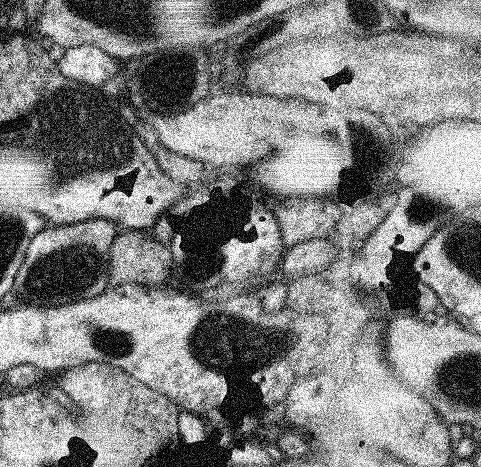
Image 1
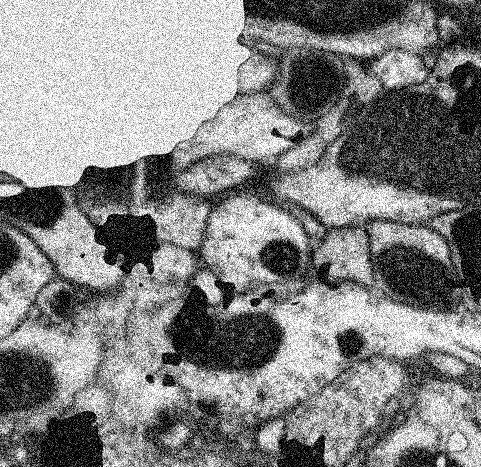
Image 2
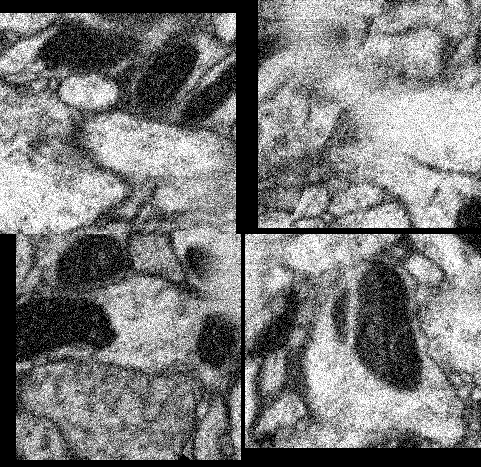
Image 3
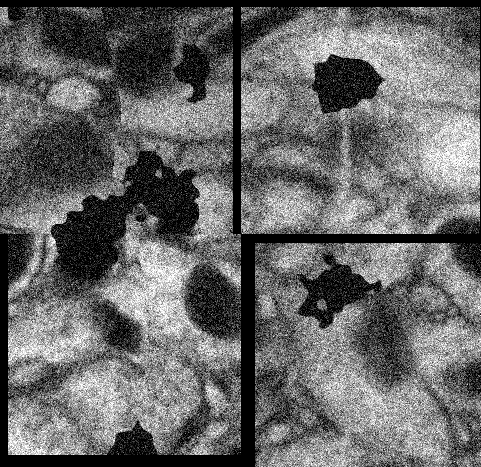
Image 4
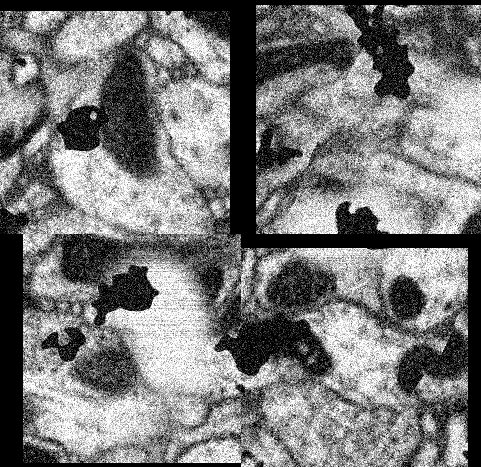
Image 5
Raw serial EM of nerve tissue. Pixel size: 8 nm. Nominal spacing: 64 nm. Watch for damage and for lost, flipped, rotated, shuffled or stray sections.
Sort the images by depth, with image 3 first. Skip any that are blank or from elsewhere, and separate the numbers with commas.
3, 5, 4, 1, 2

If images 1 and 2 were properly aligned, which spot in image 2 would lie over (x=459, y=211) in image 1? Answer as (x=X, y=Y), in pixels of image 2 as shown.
(x=12, y=212)

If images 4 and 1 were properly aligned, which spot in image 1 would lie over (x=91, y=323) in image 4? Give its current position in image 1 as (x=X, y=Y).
(x=72, y=332)

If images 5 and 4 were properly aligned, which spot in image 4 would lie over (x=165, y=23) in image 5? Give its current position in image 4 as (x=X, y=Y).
(x=428, y=271)

